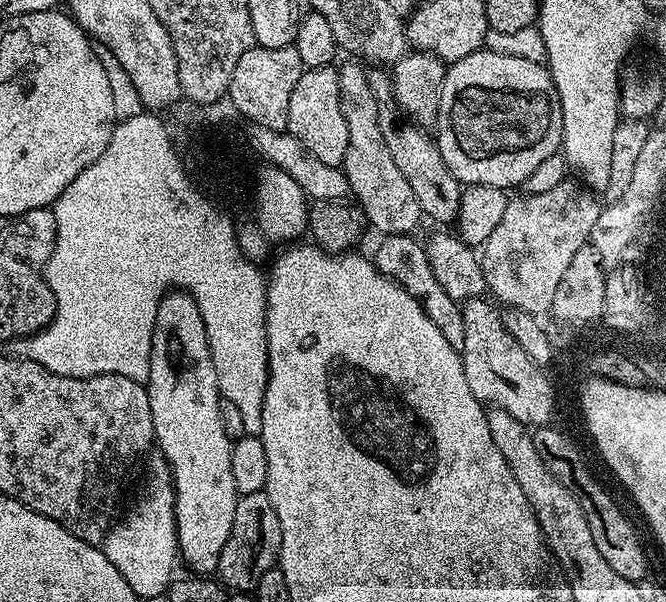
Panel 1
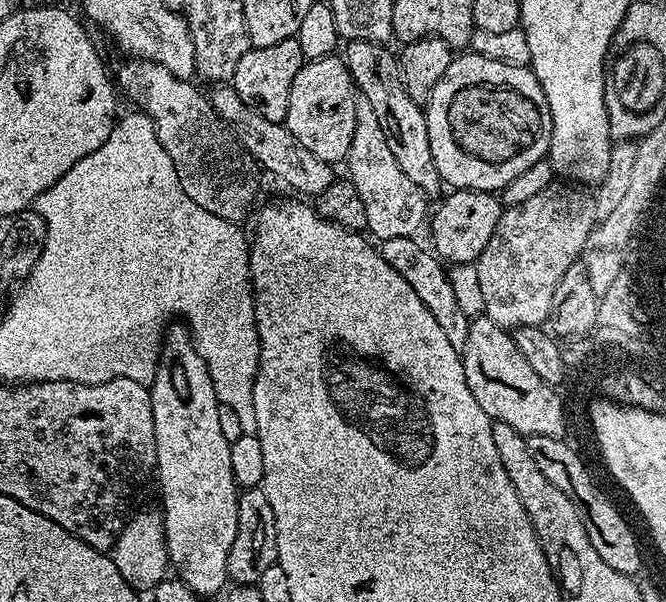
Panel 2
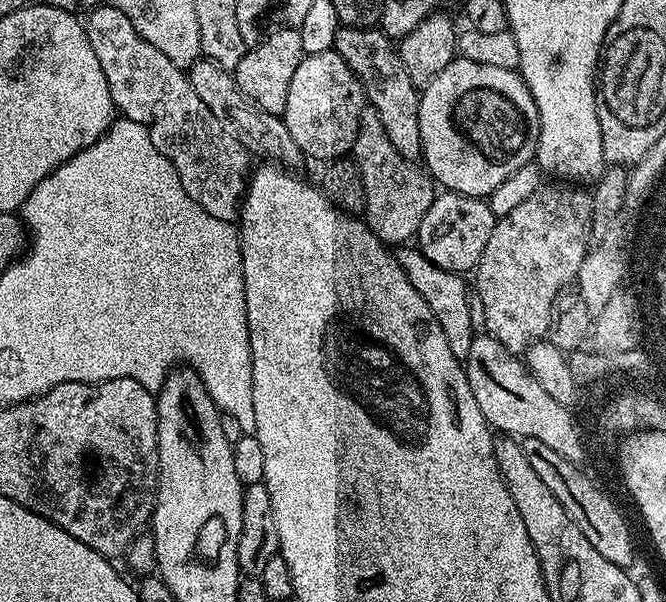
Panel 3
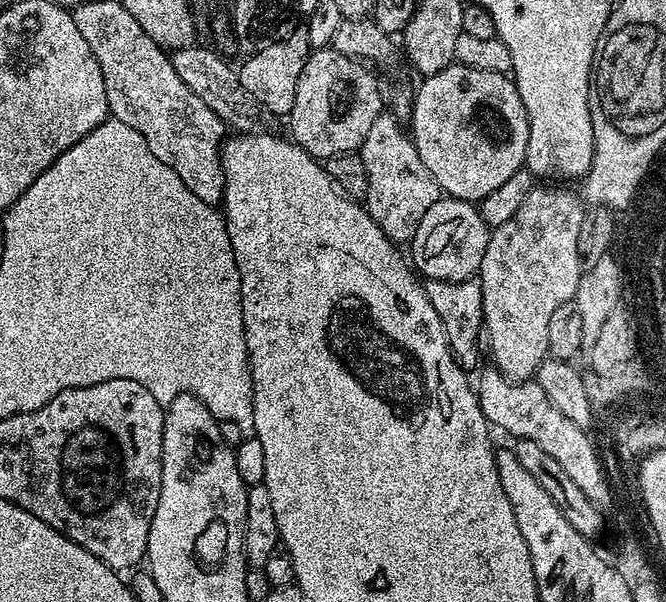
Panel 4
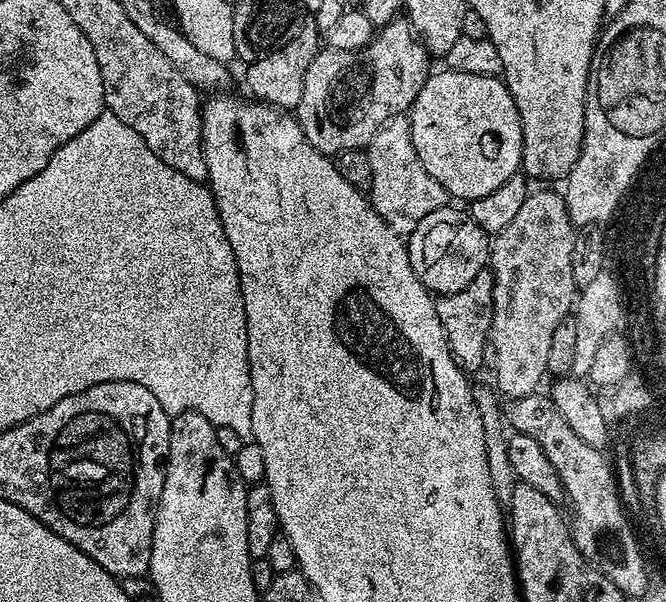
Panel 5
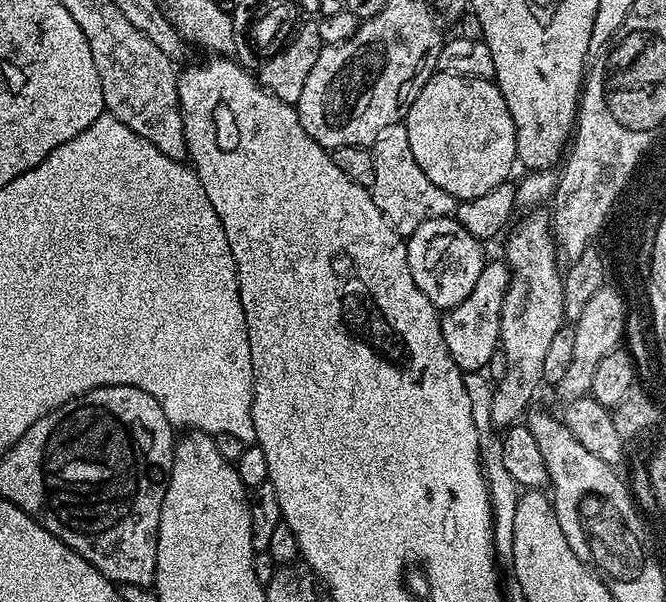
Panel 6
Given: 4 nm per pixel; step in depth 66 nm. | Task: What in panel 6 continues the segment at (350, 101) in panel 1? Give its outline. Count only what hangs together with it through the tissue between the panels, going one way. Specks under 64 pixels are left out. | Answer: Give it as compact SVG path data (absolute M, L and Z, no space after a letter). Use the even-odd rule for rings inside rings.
M407 123L386 126L382 134L370 146L374 158L374 186L372 197L382 210L382 214L392 223L392 229L405 238L412 236L422 222L430 222L430 218L452 216L455 213L457 200L446 190L434 186L426 174L422 174L422 166L414 162L414 153L410 151L410 134Z

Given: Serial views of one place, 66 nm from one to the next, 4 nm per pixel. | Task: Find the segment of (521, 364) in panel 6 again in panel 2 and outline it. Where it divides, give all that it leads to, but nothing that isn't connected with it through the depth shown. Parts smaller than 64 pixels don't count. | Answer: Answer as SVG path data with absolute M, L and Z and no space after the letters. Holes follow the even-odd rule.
M554 182L546 186L546 190L534 194L534 198L513 208L505 207L494 234L490 234L490 242L486 242L486 250L482 250L474 262L485 303L483 315L509 330L531 324L543 325L552 312L554 290L558 290L562 274L566 274L566 270L570 270L570 266L583 257L585 248L593 239L598 223L595 204L596 197L587 187L572 182Z

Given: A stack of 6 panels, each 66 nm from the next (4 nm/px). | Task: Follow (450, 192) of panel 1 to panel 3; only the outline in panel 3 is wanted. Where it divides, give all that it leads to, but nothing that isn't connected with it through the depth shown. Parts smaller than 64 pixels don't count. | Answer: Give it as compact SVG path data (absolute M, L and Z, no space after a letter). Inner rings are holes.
M340 26L334 50L362 82L367 103L371 111L378 114L394 148L408 160L415 161L421 155L422 146L418 124L420 92L418 85L410 82L410 74L406 74L406 66L402 66L402 58L392 37L376 26Z

